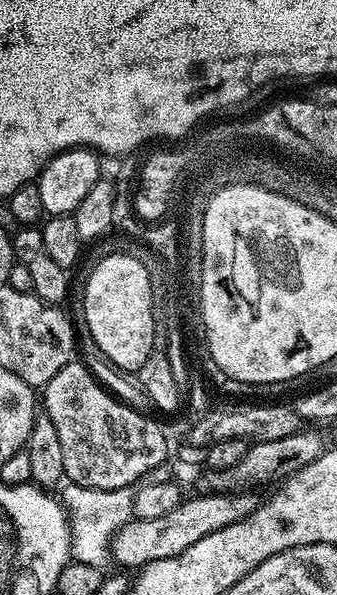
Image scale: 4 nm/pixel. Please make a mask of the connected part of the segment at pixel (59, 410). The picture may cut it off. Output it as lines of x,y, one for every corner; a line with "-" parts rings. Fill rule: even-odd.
73,361
68,363
51,379
45,387
42,388
42,411
43,414
50,417
50,421
54,421
54,430
58,433
58,442
62,445
62,465
64,466
64,473
69,484
76,484
78,486
86,486
90,489
96,490
116,490
123,487
131,487
139,484
143,480
144,475
154,469
155,466
162,466
166,463
170,455
170,447
168,451
168,439
164,436
164,431
152,419
147,419
144,415
139,415
132,407
127,407
124,403
119,403
114,396
108,391
103,391
100,388
100,383
95,374
89,371
83,362

